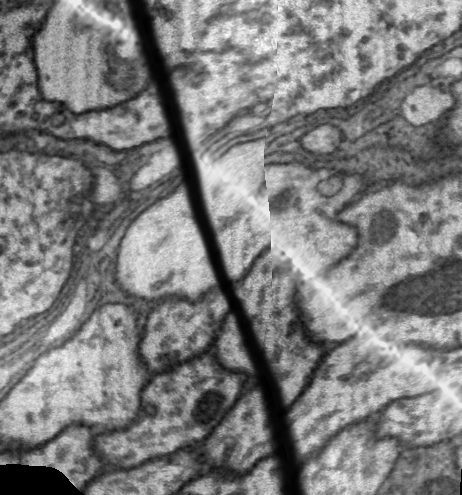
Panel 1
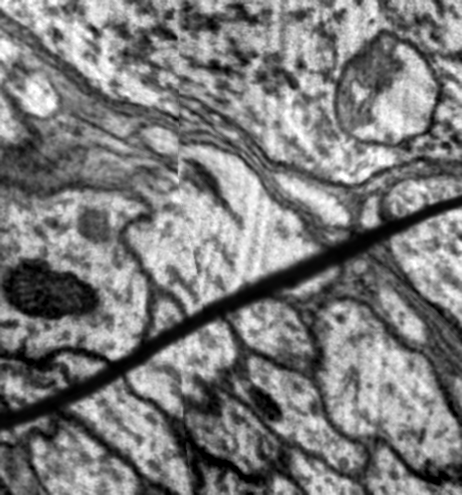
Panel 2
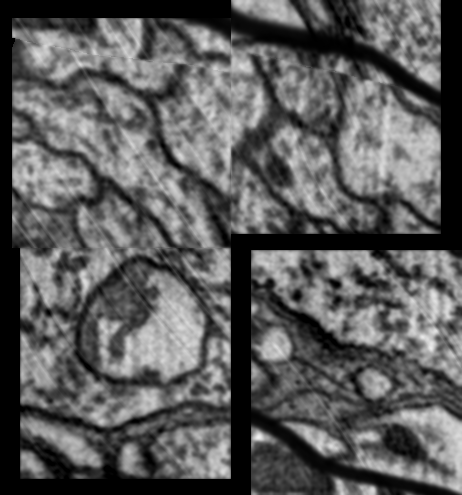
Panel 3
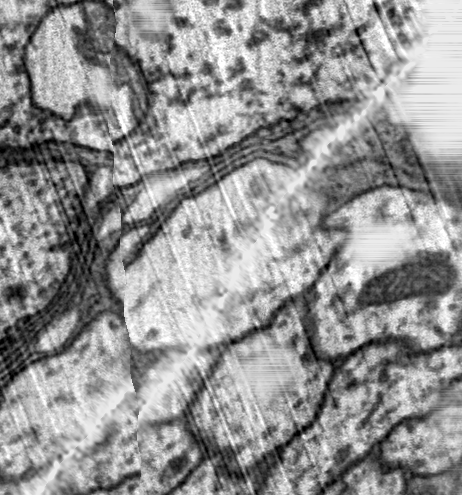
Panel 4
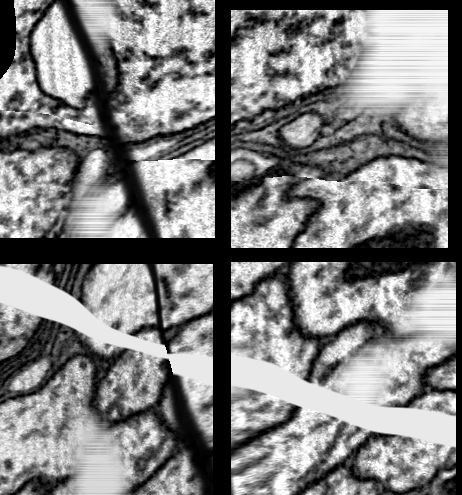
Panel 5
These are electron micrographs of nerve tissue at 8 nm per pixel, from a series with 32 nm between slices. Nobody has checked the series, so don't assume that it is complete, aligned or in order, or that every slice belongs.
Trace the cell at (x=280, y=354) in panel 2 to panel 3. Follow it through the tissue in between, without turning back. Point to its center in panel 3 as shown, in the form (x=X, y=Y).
(x=303, y=81)

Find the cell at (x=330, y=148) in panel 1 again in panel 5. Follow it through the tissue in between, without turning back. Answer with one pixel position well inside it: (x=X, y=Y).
(x=297, y=134)

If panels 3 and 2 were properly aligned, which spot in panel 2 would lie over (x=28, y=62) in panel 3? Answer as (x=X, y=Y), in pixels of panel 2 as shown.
(x=9, y=342)

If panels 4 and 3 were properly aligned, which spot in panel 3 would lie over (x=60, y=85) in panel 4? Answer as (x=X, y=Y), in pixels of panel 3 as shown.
(x=174, y=349)

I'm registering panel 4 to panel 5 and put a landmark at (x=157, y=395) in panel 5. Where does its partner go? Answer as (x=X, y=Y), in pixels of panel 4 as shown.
(x=180, y=410)

